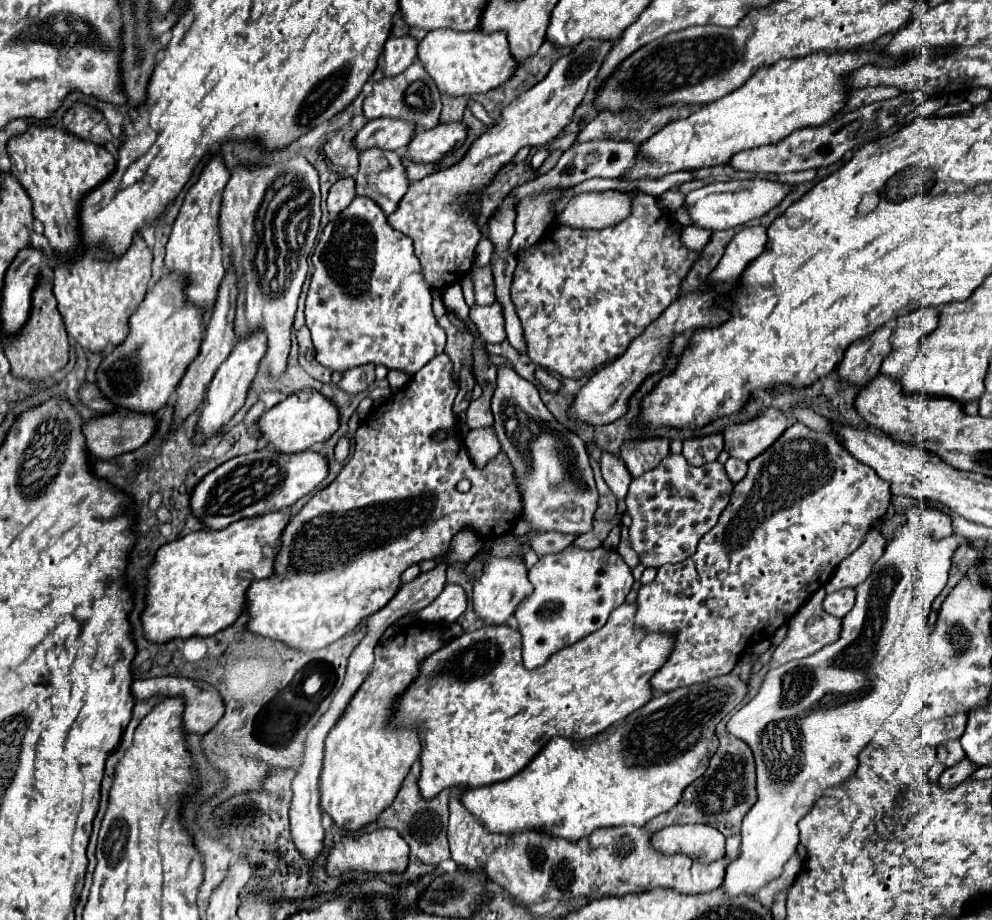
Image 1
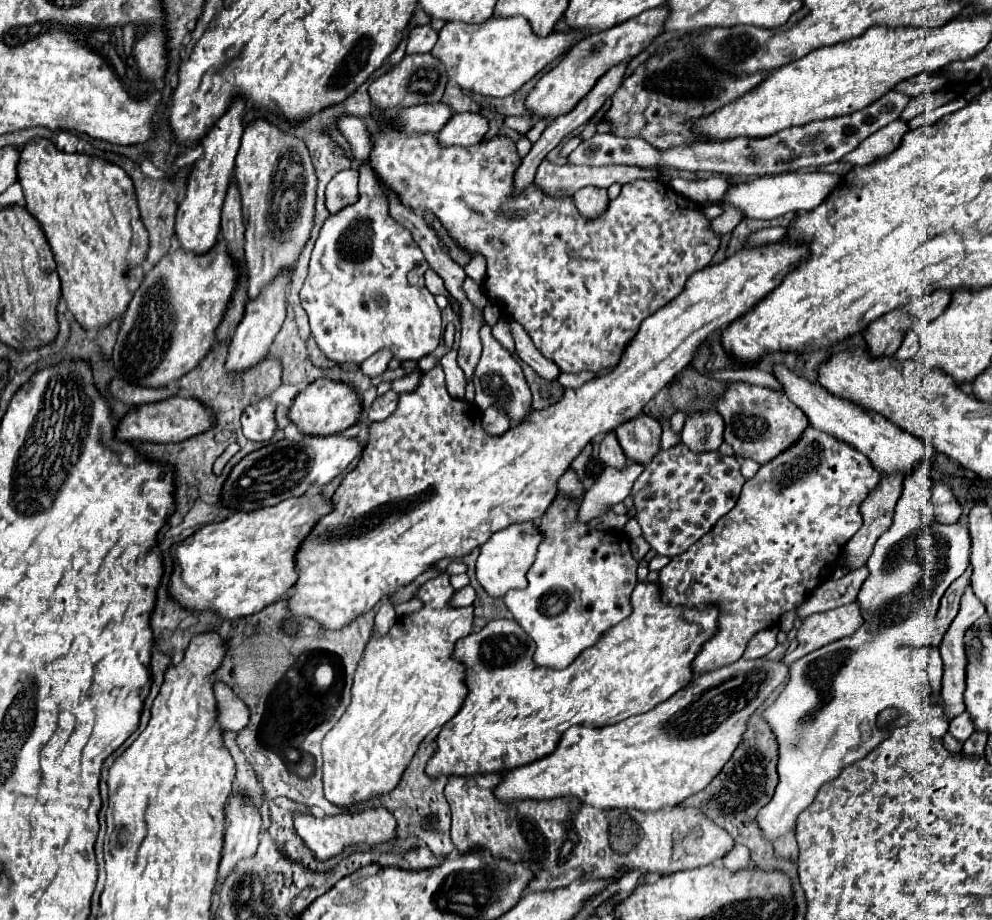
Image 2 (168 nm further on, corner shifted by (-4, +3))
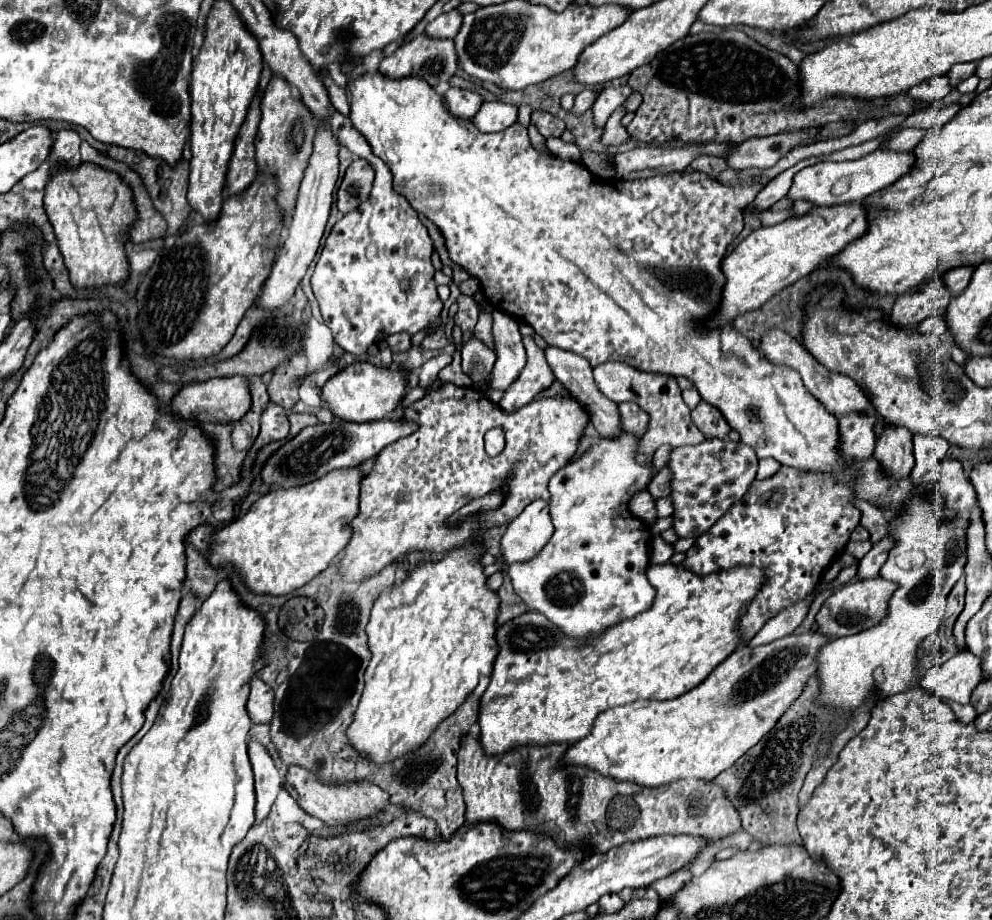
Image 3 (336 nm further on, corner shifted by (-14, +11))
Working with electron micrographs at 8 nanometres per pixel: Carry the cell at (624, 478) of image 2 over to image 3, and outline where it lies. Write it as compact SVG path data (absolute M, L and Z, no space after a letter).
M610 361L610 363L602 363L602 365L594 367L594 379L596 379L598 389L614 403L634 401L650 415L648 431L642 435L642 443L640 443L642 445L640 447L642 461L648 461L654 455L654 451L664 443L668 443L672 447L682 447L682 445L698 445L706 439L702 435L702 431L690 419L690 409L684 403L684 399L680 395L680 387L674 377L652 375L652 373L638 371L622 361Z

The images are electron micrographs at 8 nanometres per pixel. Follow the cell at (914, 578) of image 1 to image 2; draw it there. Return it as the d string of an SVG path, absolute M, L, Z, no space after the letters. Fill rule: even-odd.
M924 461L924 465L920 465L912 475L908 475L902 487L902 497L896 503L894 523L876 541L874 551L866 563L870 575L858 593L860 613L864 619L862 627L854 635L828 643L808 653L804 659L794 661L790 665L786 687L776 697L776 701L768 705L762 713L762 719L766 725L770 725L770 731L778 745L778 761L776 761L778 785L772 801L764 805L756 815L756 823L762 831L762 837L768 843L774 843L778 837L796 829L798 815L814 801L816 793L824 783L834 781L844 767L866 757L880 741L886 739L892 727L908 725L910 721L920 719L926 707L924 701L926 695L930 693L930 681L928 681L928 659L932 651L930 643L936 631L934 615L938 611L942 593L950 587L952 581L956 581L966 571L970 563L968 527L962 523L942 525L932 515L930 467L932 463ZM922 559L942 559L942 561L940 567L934 571L934 565ZM884 709L896 709L900 715L894 721L880 727L878 715Z

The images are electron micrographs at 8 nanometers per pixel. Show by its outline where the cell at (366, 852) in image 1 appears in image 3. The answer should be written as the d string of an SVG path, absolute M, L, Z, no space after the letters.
M290 765L284 777L284 789L292 795L292 799L312 817L324 821L326 825L348 825L358 819L366 819L384 807L388 807L388 795L378 789L378 785L368 781L356 781L346 785L328 785L318 781L310 769L300 769L300 765Z

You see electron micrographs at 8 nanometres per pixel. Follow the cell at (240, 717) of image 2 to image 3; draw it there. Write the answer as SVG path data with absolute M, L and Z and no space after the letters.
M260 677L252 679L252 691L248 699L248 713L252 723L270 723L274 715L274 691L260 681Z

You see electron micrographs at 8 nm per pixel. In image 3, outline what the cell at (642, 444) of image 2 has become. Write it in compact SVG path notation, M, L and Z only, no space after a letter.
M618 403L622 429L634 435L644 435L648 429L648 415L636 403Z

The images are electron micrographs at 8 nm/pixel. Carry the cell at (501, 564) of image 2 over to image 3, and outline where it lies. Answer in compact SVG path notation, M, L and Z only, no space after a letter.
M536 499L516 519L510 521L502 537L502 559L506 563L520 563L532 559L550 539L552 523L548 515L548 501Z

